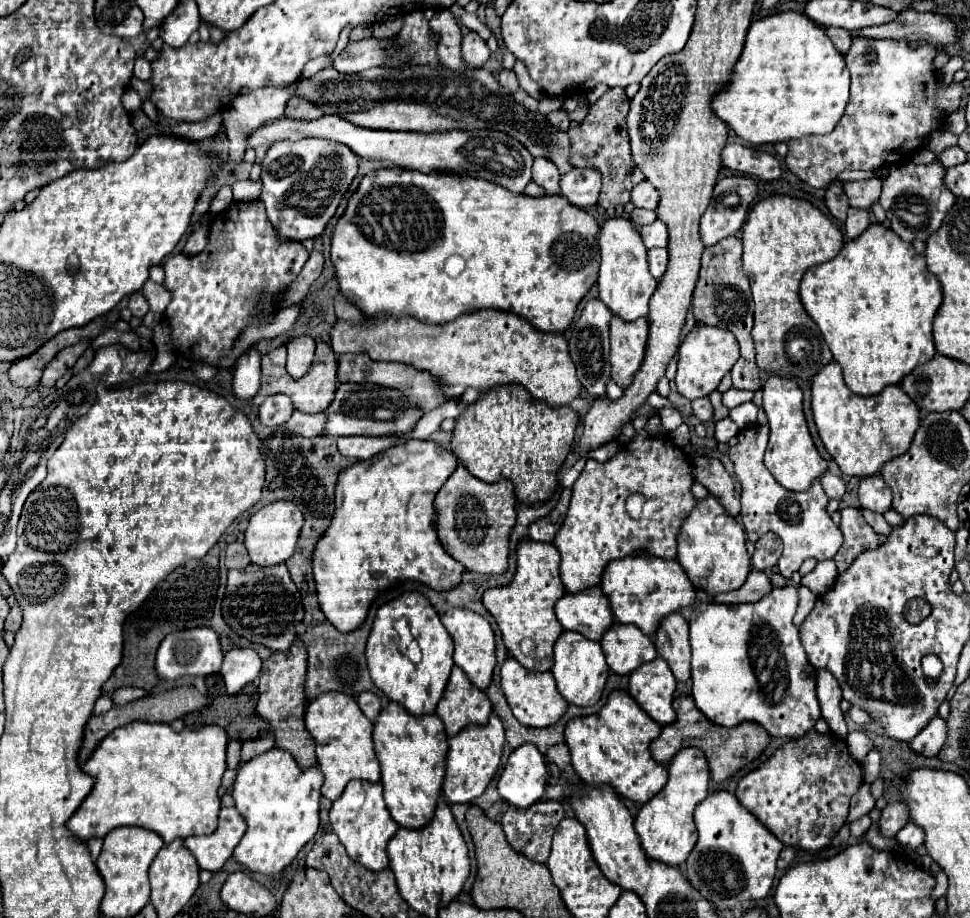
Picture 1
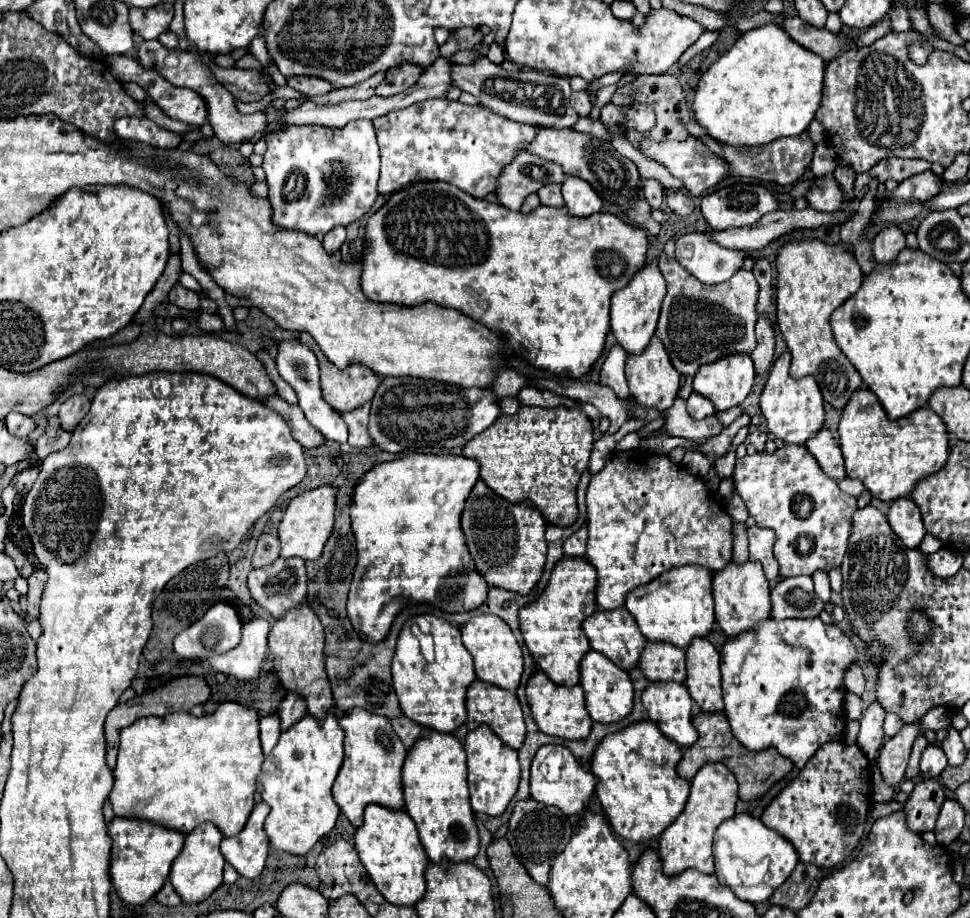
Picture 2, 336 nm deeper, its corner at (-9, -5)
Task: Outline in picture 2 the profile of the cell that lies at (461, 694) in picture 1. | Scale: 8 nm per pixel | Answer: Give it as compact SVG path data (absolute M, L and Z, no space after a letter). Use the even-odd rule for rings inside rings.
M475 680L467 690L467 728L473 730L481 724L487 724L509 748L519 750L523 740L525 740L527 728L525 728L525 720L523 720L523 712L521 712L517 694L505 692L505 690L493 686L489 682Z

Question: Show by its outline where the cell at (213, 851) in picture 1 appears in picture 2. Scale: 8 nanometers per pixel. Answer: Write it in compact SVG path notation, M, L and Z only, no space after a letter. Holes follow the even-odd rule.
M265 802L255 804L245 828L237 836L223 838L221 842L221 854L245 878L257 878L263 872L269 854L269 838L263 828L267 814L269 806Z

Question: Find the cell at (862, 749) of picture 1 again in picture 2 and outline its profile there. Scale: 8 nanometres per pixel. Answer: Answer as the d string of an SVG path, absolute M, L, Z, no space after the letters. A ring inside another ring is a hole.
M873 702L863 718L859 720L861 724L861 730L857 734L857 746L865 752L865 756L869 760L875 760L877 758L877 752L883 744L883 718L885 718L885 710L881 708L879 702Z

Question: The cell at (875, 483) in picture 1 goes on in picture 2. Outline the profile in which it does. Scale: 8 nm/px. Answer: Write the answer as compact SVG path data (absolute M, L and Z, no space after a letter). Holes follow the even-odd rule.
M897 498L891 502L891 510L887 514L891 528L909 548L919 548L925 532L921 512L911 498Z

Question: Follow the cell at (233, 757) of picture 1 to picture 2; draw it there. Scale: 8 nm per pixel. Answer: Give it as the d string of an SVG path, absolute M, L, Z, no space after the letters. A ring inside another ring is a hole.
M269 714L269 716L261 718L261 744L263 744L263 754L265 756L273 750L273 746L279 740L279 734L281 734L279 722L281 720L279 720L277 714Z

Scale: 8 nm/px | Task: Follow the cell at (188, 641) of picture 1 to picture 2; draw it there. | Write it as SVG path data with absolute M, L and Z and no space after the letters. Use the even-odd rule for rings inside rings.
M215 602L203 618L179 632L173 640L179 658L203 656L211 652L227 652L239 644L241 620L237 610L227 602Z

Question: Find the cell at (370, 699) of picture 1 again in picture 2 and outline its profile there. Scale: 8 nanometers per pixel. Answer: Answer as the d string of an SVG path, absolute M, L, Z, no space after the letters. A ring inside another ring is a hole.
M405 716L391 720L391 724L393 724L393 730L397 732L397 736L401 738L401 742L405 744L405 748L411 750L411 746L413 746L413 744L419 740L419 736L421 736L421 728L419 728L413 720L409 720L409 718L405 718Z

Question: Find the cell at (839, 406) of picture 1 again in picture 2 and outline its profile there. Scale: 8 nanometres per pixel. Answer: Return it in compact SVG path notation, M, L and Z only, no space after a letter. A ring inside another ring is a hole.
M867 388L853 392L847 402L839 422L839 436L847 476L859 478L883 502L909 496L917 482L939 472L949 458L949 432L931 408L919 408L907 418L893 422L887 418L877 396Z

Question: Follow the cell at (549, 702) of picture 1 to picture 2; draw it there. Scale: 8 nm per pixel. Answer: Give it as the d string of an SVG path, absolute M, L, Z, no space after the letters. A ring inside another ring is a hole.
M535 672L527 684L527 700L533 712L537 726L551 736L559 736L565 740L583 740L591 732L593 720L589 720L589 712L585 712L585 696L581 686L567 688L553 684L543 672Z

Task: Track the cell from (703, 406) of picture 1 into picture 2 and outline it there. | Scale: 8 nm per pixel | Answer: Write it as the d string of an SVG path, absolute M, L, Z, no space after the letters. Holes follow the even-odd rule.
M691 392L689 400L687 400L687 410L689 410L689 414L691 414L693 418L697 418L697 420L715 414L713 404L711 404L705 396L701 396L701 394L697 394L697 392Z

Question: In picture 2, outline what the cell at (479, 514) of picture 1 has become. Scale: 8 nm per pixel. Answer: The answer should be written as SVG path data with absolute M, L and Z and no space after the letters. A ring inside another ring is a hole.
M479 480L471 496L467 498L461 524L469 552L477 564L477 570L481 576L485 576L489 586L497 586L519 594L529 594L533 590L533 586L541 580L547 556L547 542L545 542L547 522L537 508L527 504L511 504L501 496L497 496L491 488L487 488ZM503 518L509 524L501 526Z

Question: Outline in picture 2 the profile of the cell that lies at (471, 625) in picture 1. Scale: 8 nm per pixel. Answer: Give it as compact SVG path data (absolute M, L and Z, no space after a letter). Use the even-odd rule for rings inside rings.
M481 614L481 616L473 616L463 628L463 644L465 648L471 652L473 660L475 660L475 672L477 678L483 682L489 682L493 686L499 686L503 690L515 690L521 682L521 674L523 674L523 652L521 646L517 644L511 628L499 618L499 616L489 616L489 614Z

